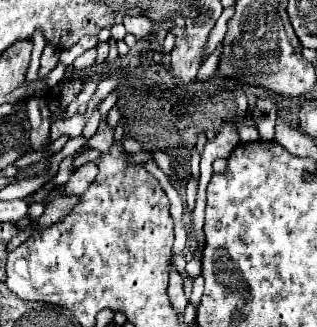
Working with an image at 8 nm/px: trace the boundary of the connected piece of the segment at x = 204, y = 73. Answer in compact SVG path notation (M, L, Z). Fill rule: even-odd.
M217 46L217 50L201 64L201 68L199 68L199 74L197 74L197 82L199 84L207 84L207 82L211 82L211 78L213 78L213 74L215 74L215 70L217 70L217 54L221 52L221 46Z

